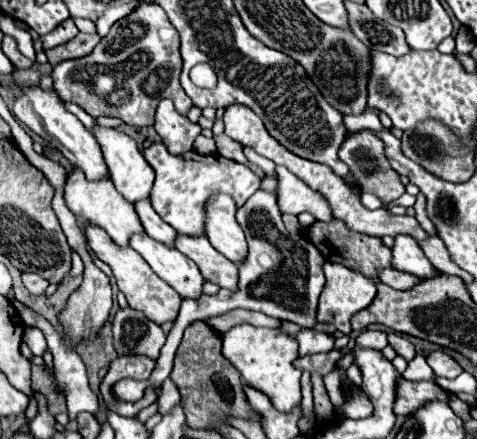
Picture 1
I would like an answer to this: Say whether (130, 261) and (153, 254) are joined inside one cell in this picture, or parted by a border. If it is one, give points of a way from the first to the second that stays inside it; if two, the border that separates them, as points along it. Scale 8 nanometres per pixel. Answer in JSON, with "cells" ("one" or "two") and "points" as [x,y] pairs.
{"cells":"two","points":[[129,247],[139,252],[139,255],[146,260],[150,268],[159,276],[159,279],[164,280],[168,286],[174,288],[183,299]]}

